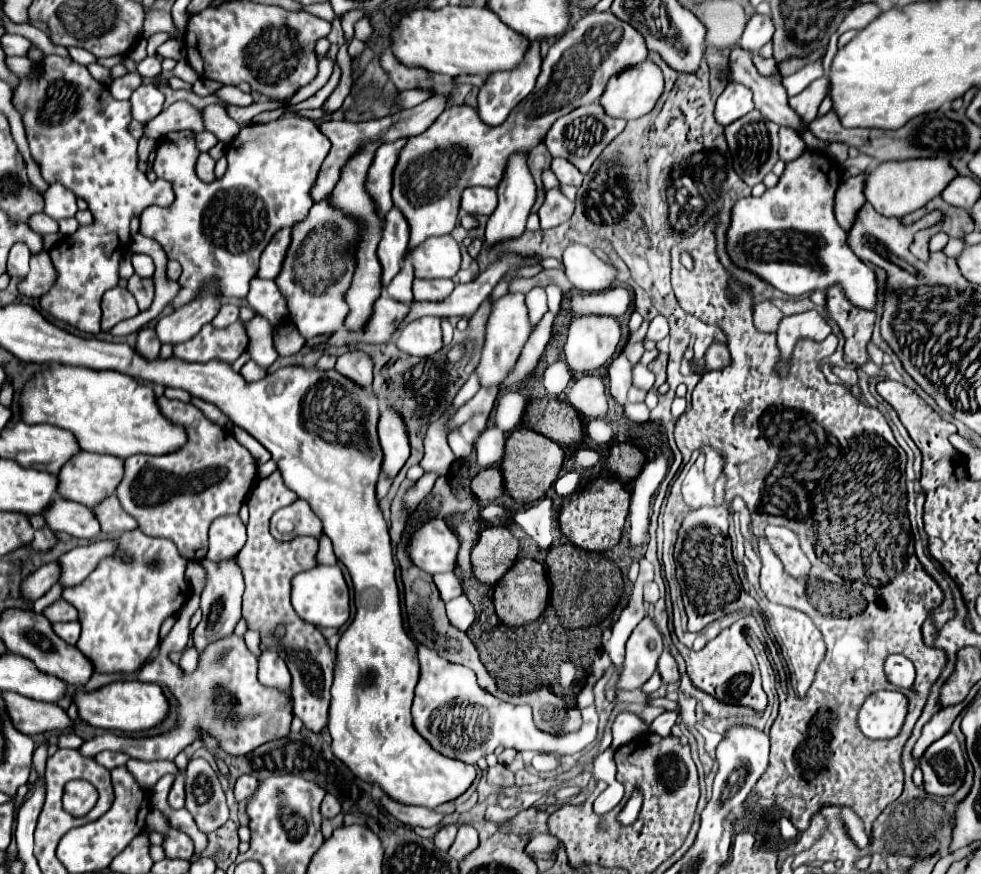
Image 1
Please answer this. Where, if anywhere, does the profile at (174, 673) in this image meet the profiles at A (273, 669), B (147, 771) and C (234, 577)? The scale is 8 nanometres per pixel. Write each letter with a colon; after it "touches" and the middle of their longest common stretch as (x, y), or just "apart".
A: touches (264, 684)
B: touches (151, 760)
C: touches (216, 639)

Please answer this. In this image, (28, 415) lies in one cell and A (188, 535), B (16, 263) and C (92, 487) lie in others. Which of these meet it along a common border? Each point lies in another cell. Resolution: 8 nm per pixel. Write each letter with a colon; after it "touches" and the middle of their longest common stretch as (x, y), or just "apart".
A: touches (169, 422)
B: apart
C: touches (102, 453)

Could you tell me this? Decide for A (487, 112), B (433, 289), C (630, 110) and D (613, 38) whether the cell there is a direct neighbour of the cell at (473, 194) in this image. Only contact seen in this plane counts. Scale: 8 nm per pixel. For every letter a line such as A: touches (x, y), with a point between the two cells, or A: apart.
A: apart
B: apart
C: apart
D: touches (472, 186)

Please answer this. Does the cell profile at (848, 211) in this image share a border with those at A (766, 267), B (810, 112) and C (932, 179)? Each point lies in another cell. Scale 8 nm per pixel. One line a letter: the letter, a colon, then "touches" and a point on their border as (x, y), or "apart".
A: touches (833, 209)
B: apart
C: touches (863, 189)

